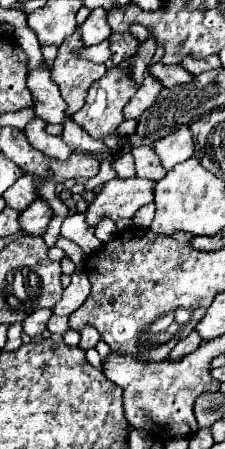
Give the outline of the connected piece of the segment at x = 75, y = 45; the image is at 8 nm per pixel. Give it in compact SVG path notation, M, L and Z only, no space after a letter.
M74 31L60 47L52 65L52 81L60 87L66 101L66 115L74 115L82 105L88 87L106 73L106 65L98 65L72 55L72 49L80 49L80 33Z

